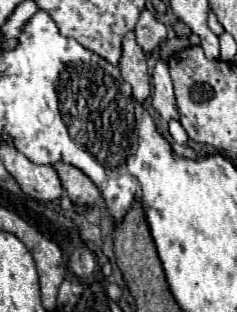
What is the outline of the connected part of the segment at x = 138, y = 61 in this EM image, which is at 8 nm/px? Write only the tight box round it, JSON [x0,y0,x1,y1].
[120,32,150,102]

